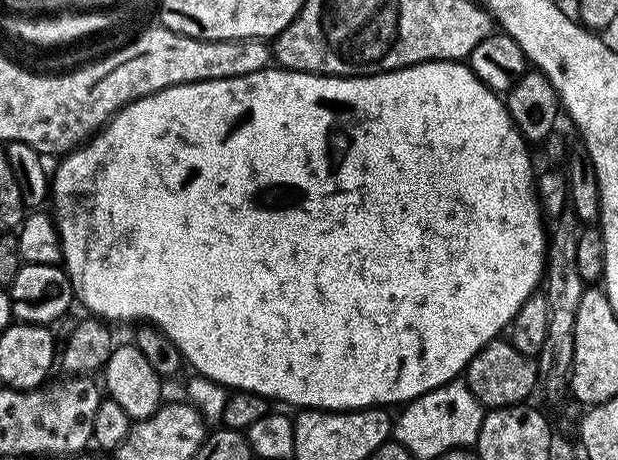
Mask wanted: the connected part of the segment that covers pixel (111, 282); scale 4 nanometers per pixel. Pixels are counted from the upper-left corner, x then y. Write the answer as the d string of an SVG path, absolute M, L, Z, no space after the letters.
M424 61L424 62L423 62L423 63L419 63L419 64L418 64L418 65L412 65L412 66L411 66L411 67L407 67L407 68L406 68L406 69L396 69L396 70L395 70L395 71L391 71L391 72L390 72L390 73L375 73L375 74L372 74L372 75L370 75L370 76L368 76L368 77L327 77L327 76L325 76L325 74L324 74L324 73L300 73L300 72L299 72L299 71L295 71L295 70L294 70L294 69L283 69L283 68L280 68L280 67L270 67L270 68L268 68L268 69L264 69L264 70L263 70L263 71L255 71L255 72L254 72L254 73L252 73L252 74L251 74L251 75L247 75L247 76L246 76L246 77L232 77L232 78L231 78L231 79L215 79L215 80L214 80L214 81L196 81L196 82L195 82L195 83L187 83L187 84L186 84L186 85L176 85L176 86L175 86L175 87L167 87L167 88L166 88L166 89L164 89L164 90L163 90L163 91L159 91L159 92L158 92L158 93L152 93L152 94L151 94L151 95L147 95L147 96L146 96L146 97L144 97L144 98L143 98L143 99L135 99L135 100L134 100L134 101L133 101L133 102L132 102L132 103L131 103L131 104L129 104L129 105L125 105L125 106L124 106L124 107L123 107L123 108L121 108L121 109L120 109L120 111L118 111L118 112L117 112L117 113L116 113L116 114L115 114L115 115L114 115L114 117L113 117L113 118L111 118L111 120L110 120L110 121L109 121L109 123L108 123L108 125L105 125L105 126L103 126L103 128L102 128L102 129L100 129L100 130L99 130L99 131L98 131L98 132L97 132L97 133L94 133L94 134L93 134L93 136L92 136L92 137L90 137L90 138L89 138L89 140L88 140L88 141L86 141L86 142L85 142L85 144L84 144L84 145L82 145L82 146L80 146L80 147L78 147L78 148L76 148L76 149L74 149L74 150L73 150L73 152L72 152L72 153L67 153L67 154L64 154L64 156L62 156L62 157L61 157L61 158L60 158L60 160L58 160L58 161L61 161L61 162L59 162L59 163L58 163L58 165L57 165L57 170L55 170L55 171L54 171L54 170L52 170L52 173L51 173L51 206L52 206L52 205L53 205L53 209L52 209L52 208L51 208L51 216L52 216L52 218L53 218L53 220L54 220L54 221L56 221L56 222L57 222L57 234L58 234L58 235L59 235L59 239L60 239L60 240L61 240L61 261L62 261L62 262L63 262L63 268L64 268L64 270L65 270L65 272L66 272L66 273L68 273L68 275L69 275L69 278L70 278L70 279L71 279L71 283L72 283L72 284L73 284L73 292L74 292L74 294L75 294L75 297L76 297L76 300L77 300L77 301L78 301L78 302L80 302L80 304L81 304L81 301L82 301L82 303L83 303L83 304L85 304L85 305L86 305L86 307L87 307L87 308L89 308L89 309L86 309L86 310L88 310L88 312L89 312L89 313L90 313L90 314L92 314L92 316L94 316L94 317L100 317L100 318L101 318L101 320L102 320L102 321L104 321L104 322L106 322L106 323L114 323L114 322L113 322L113 321L137 321L137 320L138 320L138 321L137 321L137 322L141 322L141 323L148 323L148 324L150 324L150 325L152 325L152 326L153 326L153 328L155 328L155 329L159 329L159 330L161 330L161 332L162 332L162 333L165 333L165 334L166 334L166 335L167 335L167 336L169 336L169 338L170 338L170 339L171 339L171 343L175 343L175 347L176 347L176 348L177 348L177 349L178 349L178 351L179 351L179 352L180 352L180 353L181 353L181 356L182 356L182 358L184 358L184 360L185 360L185 361L186 361L186 362L188 362L188 364L189 364L189 361L190 361L190 363L191 363L191 364L193 364L193 365L194 365L194 367L195 367L195 368L197 368L197 369L194 369L194 370L196 370L196 372L197 372L197 373L198 373L198 374L200 374L200 376L202 376L202 377L209 377L209 378L210 378L210 379L211 379L211 380L212 380L212 381L217 381L217 382L218 382L218 383L220 383L220 385L224 385L224 386L226 386L226 387L228 387L228 388L229 388L229 389L230 389L230 390L233 390L233 391L236 391L236 390L239 390L239 389L242 389L242 390L243 390L243 391L251 391L251 392L252 392L252 393L258 393L258 394L259 394L259 395L263 395L263 396L264 396L264 397L267 397L267 398L270 398L270 399L272 399L272 400L273 400L273 401L274 401L274 402L277 402L277 401L286 401L286 403L287 403L287 404L289 404L289 405L297 405L297 406L296 406L296 407L304 407L304 408L307 408L307 409L319 409L319 410L322 410L322 411L352 411L352 410L354 410L354 409L368 409L368 408L370 408L370 407L390 407L390 406L389 406L389 405L393 405L393 404L395 404L395 403L396 403L396 401L401 401L401 402L400 402L400 403L408 403L408 402L411 402L411 401L413 401L413 400L415 400L415 399L416 399L416 398L417 398L417 397L419 397L419 396L422 396L422 395L423 395L423 394L425 394L425 393L427 393L427 392L430 392L430 391L431 391L431 390L433 390L433 389L435 389L435 388L439 388L439 387L440 387L440 386L441 386L441 385L445 385L445 384L447 384L447 383L449 383L449 382L452 382L452 381L453 381L453 380L454 380L454 379L457 379L457 378L460 378L460 377L461 377L461 376L462 376L462 374L464 374L464 373L465 373L465 371L466 371L466 369L467 369L467 367L468 367L468 365L469 365L469 364L470 364L470 363L471 363L471 361L472 361L472 359L473 359L473 357L474 357L474 356L476 356L476 354L477 354L477 353L478 353L478 352L480 352L480 350L481 350L481 349L482 349L482 348L484 348L484 347L485 347L485 345L487 345L487 344L489 344L489 343L491 343L491 342L492 342L492 341L493 341L493 340L495 340L495 339L497 339L497 338L500 338L500 337L501 337L501 336L502 336L502 334L504 334L504 333L505 333L505 332L506 332L506 330L508 330L508 329L509 329L509 328L510 328L510 326L512 326L512 323L513 323L513 320L514 320L514 319L515 319L515 315L516 315L516 314L517 314L517 313L518 313L518 312L519 312L519 311L520 311L520 309L521 309L521 308L522 308L522 307L523 307L523 303L527 303L527 299L528 299L528 298L529 298L529 297L531 297L531 296L534 296L534 294L536 294L536 293L537 293L537 292L538 292L538 289L537 289L537 284L539 284L539 286L540 286L540 285L541 285L541 284L542 284L542 281L543 281L543 278L544 278L544 277L545 277L545 276L546 276L546 250L547 250L547 221L546 221L546 218L545 218L545 217L544 217L544 216L543 216L543 214L542 214L542 211L541 211L541 202L540 202L540 200L539 200L539 198L538 198L538 195L537 195L537 190L536 190L536 188L535 188L535 172L534 172L534 173L533 173L533 161L532 161L532 159L531 159L531 158L529 158L529 149L528 149L528 148L529 148L529 149L530 149L530 146L529 146L529 145L528 145L528 144L527 144L527 142L526 142L526 140L525 140L525 137L524 137L524 135L522 135L522 133L521 133L521 132L520 132L520 131L518 131L518 129L517 129L517 128L516 128L516 127L515 127L515 123L514 123L514 122L513 122L513 120L512 120L512 119L511 119L511 115L510 115L510 114L509 114L509 108L508 108L508 107L506 107L506 105L505 105L505 102L504 102L504 100L502 100L502 98L501 98L501 97L500 97L500 96L498 96L498 94L496 94L496 93L494 93L494 92L493 92L493 90L492 90L492 89L489 89L489 88L487 88L487 86L486 86L486 85L484 85L484 83L482 83L482 81L480 81L480 80L479 80L479 78L477 78L477 77L476 77L476 75L475 75L475 74L474 74L474 73L473 73L473 70L472 70L472 69L470 69L470 68L469 68L469 66L468 66L468 64L465 64L465 63L462 63L462 62L460 62L460 61Z

